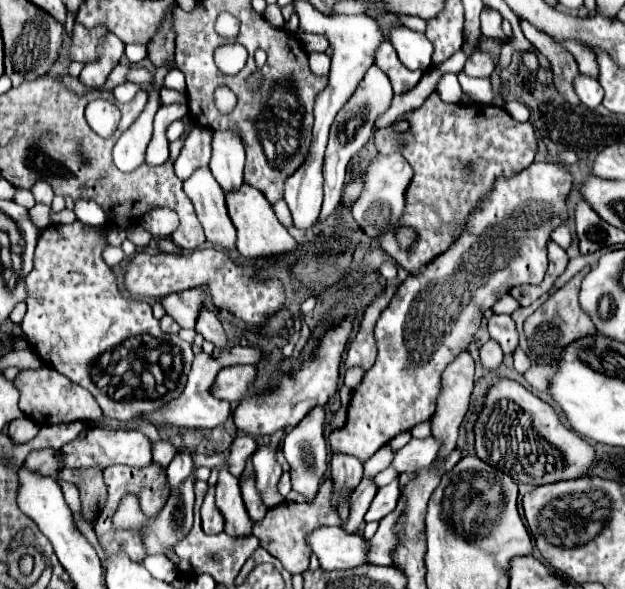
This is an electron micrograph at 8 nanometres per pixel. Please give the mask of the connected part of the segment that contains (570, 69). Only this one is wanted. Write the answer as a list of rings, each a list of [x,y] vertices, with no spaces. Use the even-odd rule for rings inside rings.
[[[520,20],[520,28],[522,28],[522,34],[540,50],[540,54],[544,54],[552,62],[552,74],[554,74],[554,84],[558,92],[570,104],[578,104],[580,100],[574,92],[574,78],[576,74],[580,74],[580,70],[578,70],[578,64],[574,64],[574,56],[562,44],[556,44],[546,34],[540,34],[534,26],[530,26],[530,22]]]

